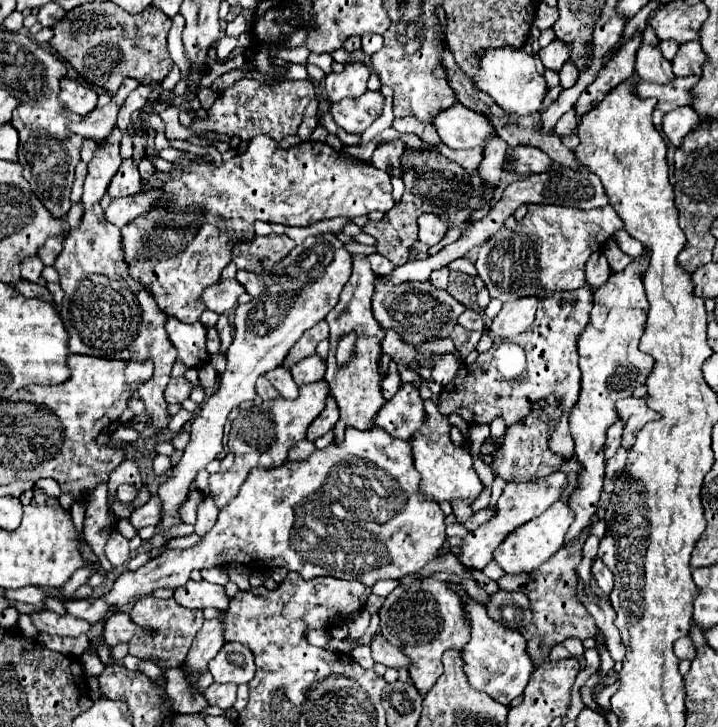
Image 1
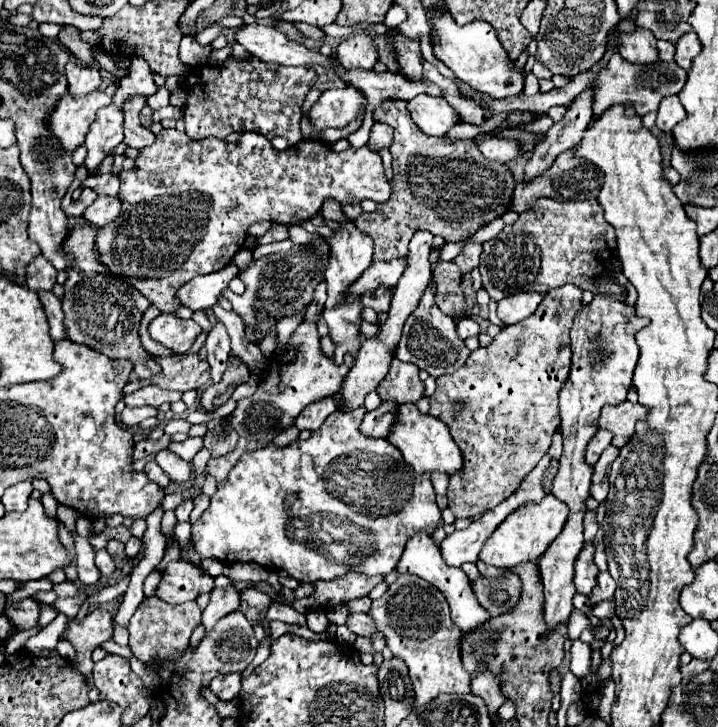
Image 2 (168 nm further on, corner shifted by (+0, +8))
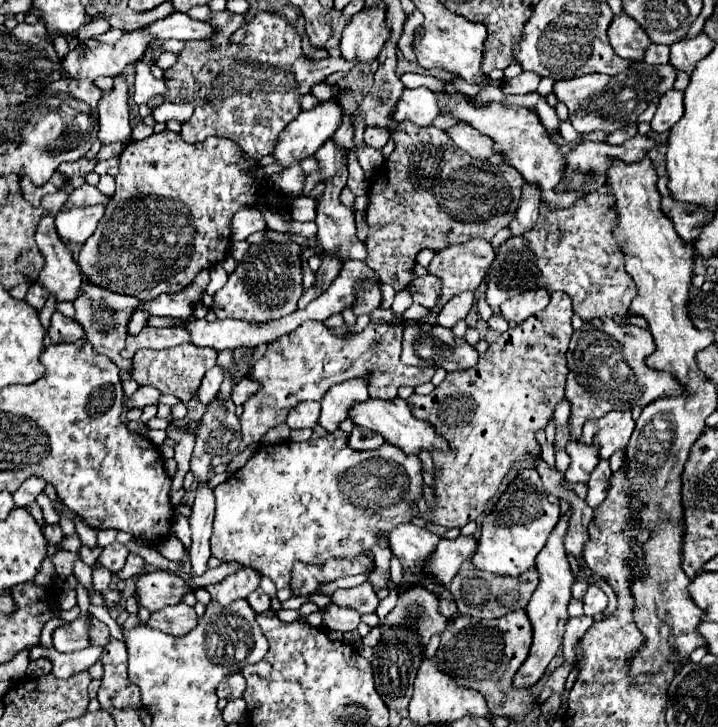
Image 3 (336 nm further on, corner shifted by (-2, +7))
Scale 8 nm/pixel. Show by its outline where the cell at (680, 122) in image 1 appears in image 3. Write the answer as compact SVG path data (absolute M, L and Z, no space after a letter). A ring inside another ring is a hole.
M669 90L661 96L657 104L657 112L651 120L651 128L655 132L667 132L673 124L677 124L683 116L683 92Z

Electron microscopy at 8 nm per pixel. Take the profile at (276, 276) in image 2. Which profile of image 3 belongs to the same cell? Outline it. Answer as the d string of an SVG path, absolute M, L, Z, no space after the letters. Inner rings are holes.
M213 266L213 270L209 270L209 272L211 272L211 282L209 282L209 286L207 286L207 292L209 292L209 294L215 294L219 288L225 286L227 276L223 274L223 268L221 268L221 266Z

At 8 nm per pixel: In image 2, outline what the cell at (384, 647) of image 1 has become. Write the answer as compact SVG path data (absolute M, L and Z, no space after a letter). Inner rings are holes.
M351 613L347 617L347 627L355 635L363 635L363 637L371 637L371 633L375 631L375 625L371 623L367 613Z

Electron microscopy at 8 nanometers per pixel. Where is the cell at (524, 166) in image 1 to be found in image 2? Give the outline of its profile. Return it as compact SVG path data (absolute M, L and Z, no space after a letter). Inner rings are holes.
M485 135L481 141L479 141L479 151L485 159L495 159L495 161L501 161L501 163L507 163L511 159L517 159L521 157L519 153L519 145L515 139L503 139L503 137L497 137L497 135Z

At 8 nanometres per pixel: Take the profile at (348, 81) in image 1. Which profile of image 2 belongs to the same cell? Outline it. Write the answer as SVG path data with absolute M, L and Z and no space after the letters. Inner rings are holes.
M365 33L351 35L349 39L339 43L337 59L345 69L373 69L379 59L377 45Z

